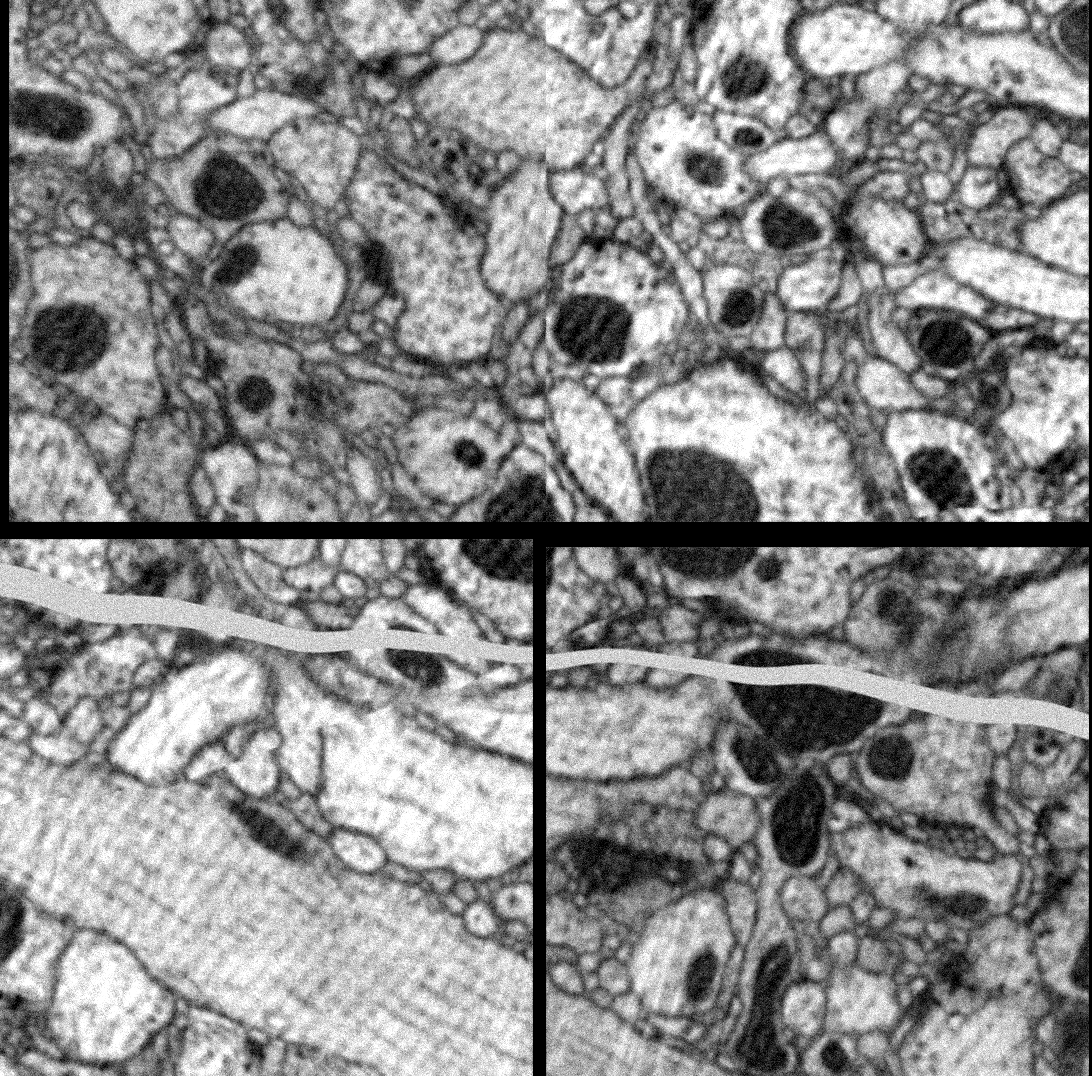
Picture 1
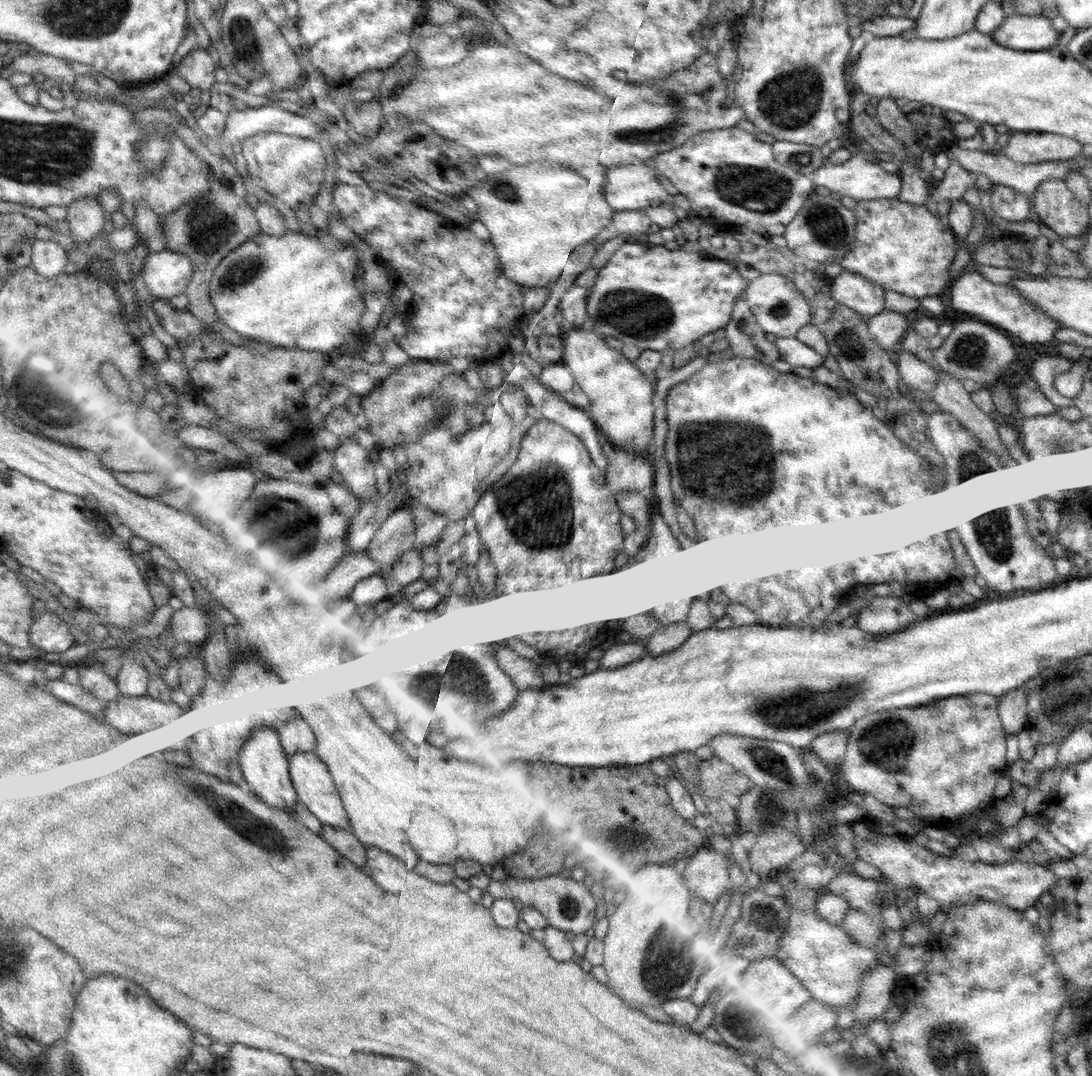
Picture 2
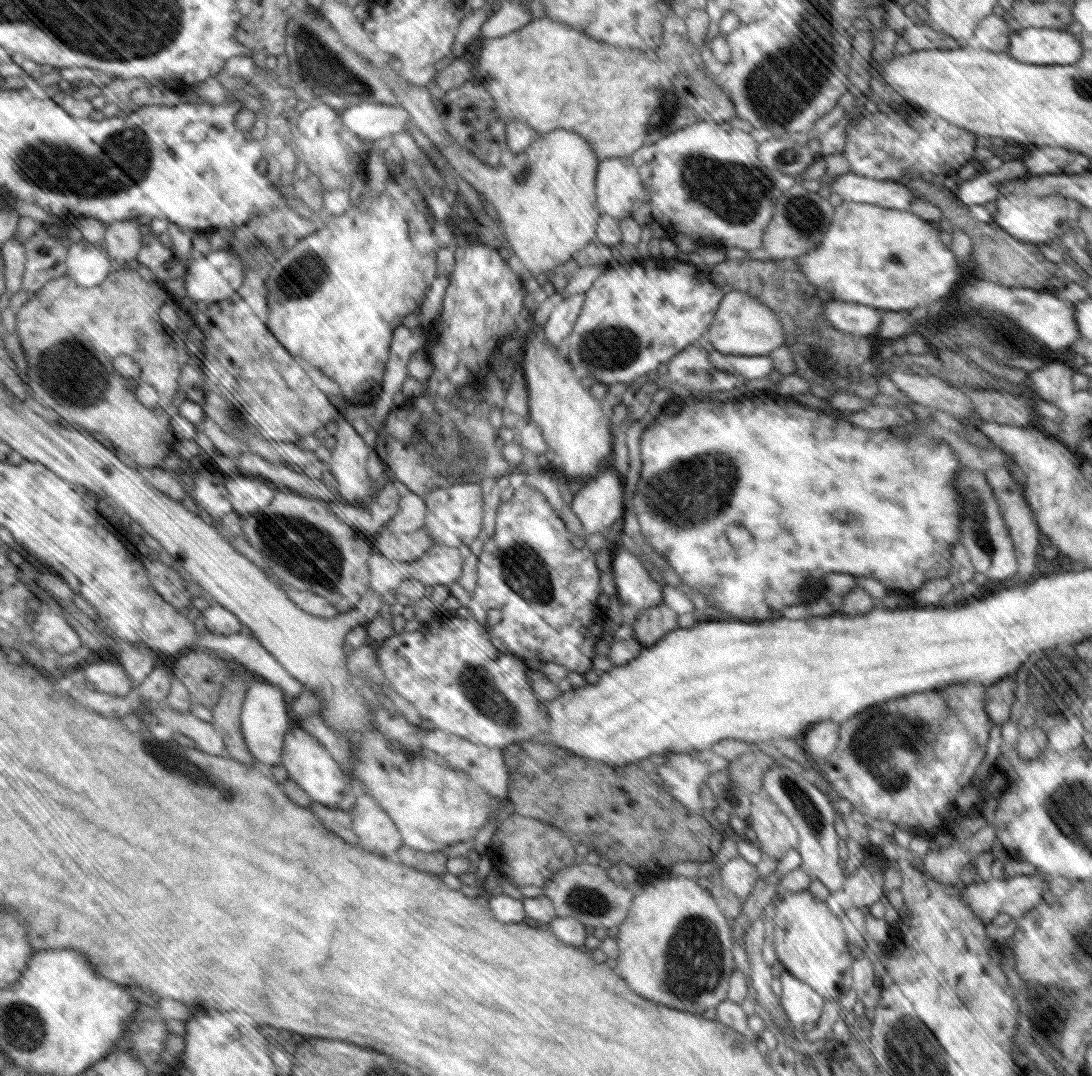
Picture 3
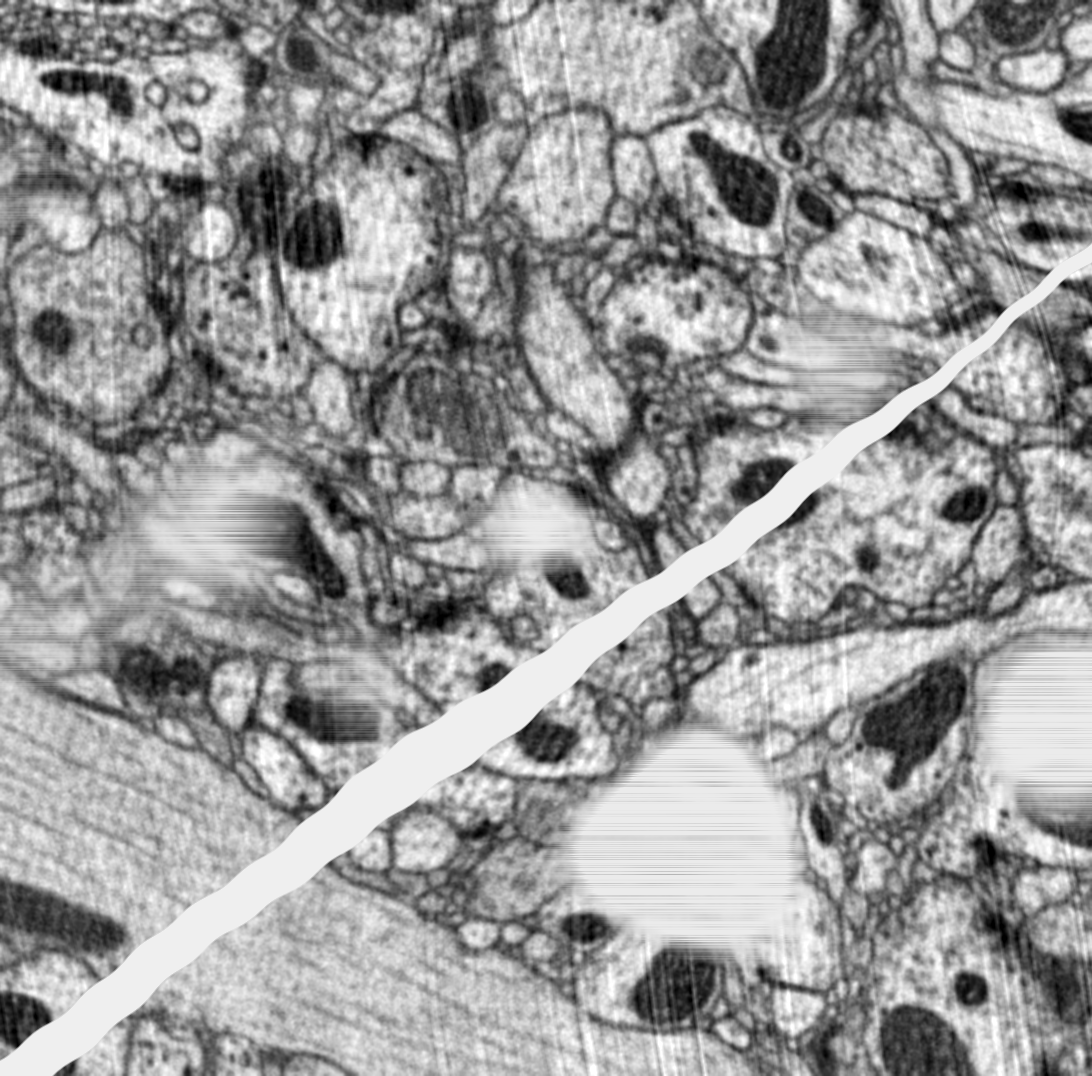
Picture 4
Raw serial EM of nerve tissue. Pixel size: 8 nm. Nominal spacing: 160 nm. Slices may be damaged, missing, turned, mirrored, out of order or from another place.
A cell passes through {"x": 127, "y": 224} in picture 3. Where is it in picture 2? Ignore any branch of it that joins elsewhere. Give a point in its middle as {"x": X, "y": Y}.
{"x": 85, "y": 217}

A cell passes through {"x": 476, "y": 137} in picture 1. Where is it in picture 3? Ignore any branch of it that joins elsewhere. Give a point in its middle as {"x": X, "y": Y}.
{"x": 549, "y": 75}

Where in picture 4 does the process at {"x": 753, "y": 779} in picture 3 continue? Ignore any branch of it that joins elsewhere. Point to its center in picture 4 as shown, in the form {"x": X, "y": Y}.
{"x": 810, "y": 758}

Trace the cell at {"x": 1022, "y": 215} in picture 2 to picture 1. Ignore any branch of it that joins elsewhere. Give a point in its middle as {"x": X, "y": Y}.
{"x": 978, "y": 190}

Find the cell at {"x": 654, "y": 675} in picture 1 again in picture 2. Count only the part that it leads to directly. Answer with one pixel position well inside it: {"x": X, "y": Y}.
{"x": 665, "y": 640}

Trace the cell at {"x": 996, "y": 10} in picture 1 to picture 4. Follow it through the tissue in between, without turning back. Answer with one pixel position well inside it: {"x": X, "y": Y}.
{"x": 1036, "y": 72}

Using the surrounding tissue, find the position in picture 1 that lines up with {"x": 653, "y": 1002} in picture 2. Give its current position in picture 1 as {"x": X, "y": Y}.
{"x": 679, "y": 1033}

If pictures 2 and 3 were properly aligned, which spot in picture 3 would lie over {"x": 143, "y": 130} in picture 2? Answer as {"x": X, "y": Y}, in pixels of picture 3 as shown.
{"x": 192, "y": 138}

